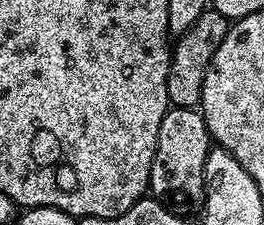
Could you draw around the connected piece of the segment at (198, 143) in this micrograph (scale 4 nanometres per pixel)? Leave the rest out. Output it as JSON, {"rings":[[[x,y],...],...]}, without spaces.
{"rings":[[[168,108],[165,119],[161,119],[161,131],[157,131],[157,151],[153,155],[153,167],[149,171],[150,196],[155,199],[184,197],[187,201],[202,202],[205,196],[205,159],[211,148],[211,132],[198,108]]]}

